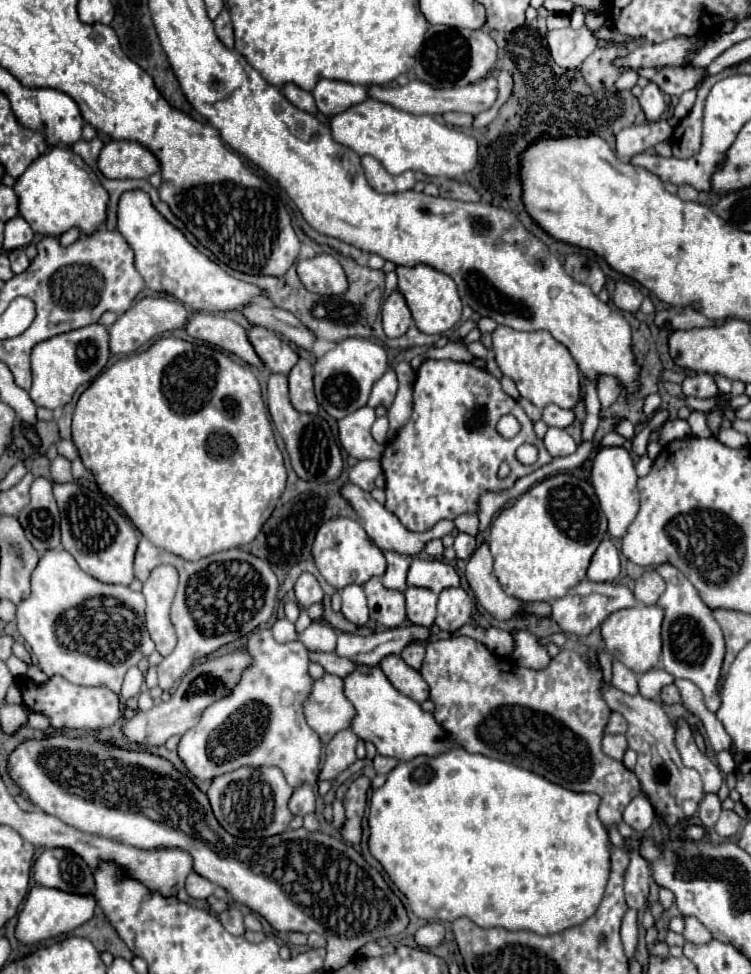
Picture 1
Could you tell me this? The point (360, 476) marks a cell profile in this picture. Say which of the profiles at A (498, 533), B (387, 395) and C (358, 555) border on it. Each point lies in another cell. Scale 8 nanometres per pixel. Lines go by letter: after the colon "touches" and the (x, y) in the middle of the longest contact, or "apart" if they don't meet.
A: apart
B: apart
C: apart

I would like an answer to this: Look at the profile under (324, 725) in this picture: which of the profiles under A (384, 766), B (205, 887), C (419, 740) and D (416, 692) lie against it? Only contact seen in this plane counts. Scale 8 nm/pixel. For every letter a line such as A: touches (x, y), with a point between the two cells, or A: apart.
A: apart
B: apart
C: touches (349, 702)
D: apart

